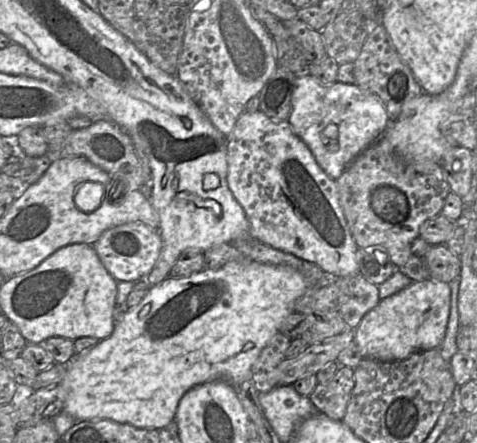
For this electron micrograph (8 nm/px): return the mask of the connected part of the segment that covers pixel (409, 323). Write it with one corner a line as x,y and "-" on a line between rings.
427,278
423,281
411,282
399,292
380,299
379,303
368,311
354,331
354,343
363,358
377,361
401,361
415,352
438,349
445,332
450,314
451,288
450,284

